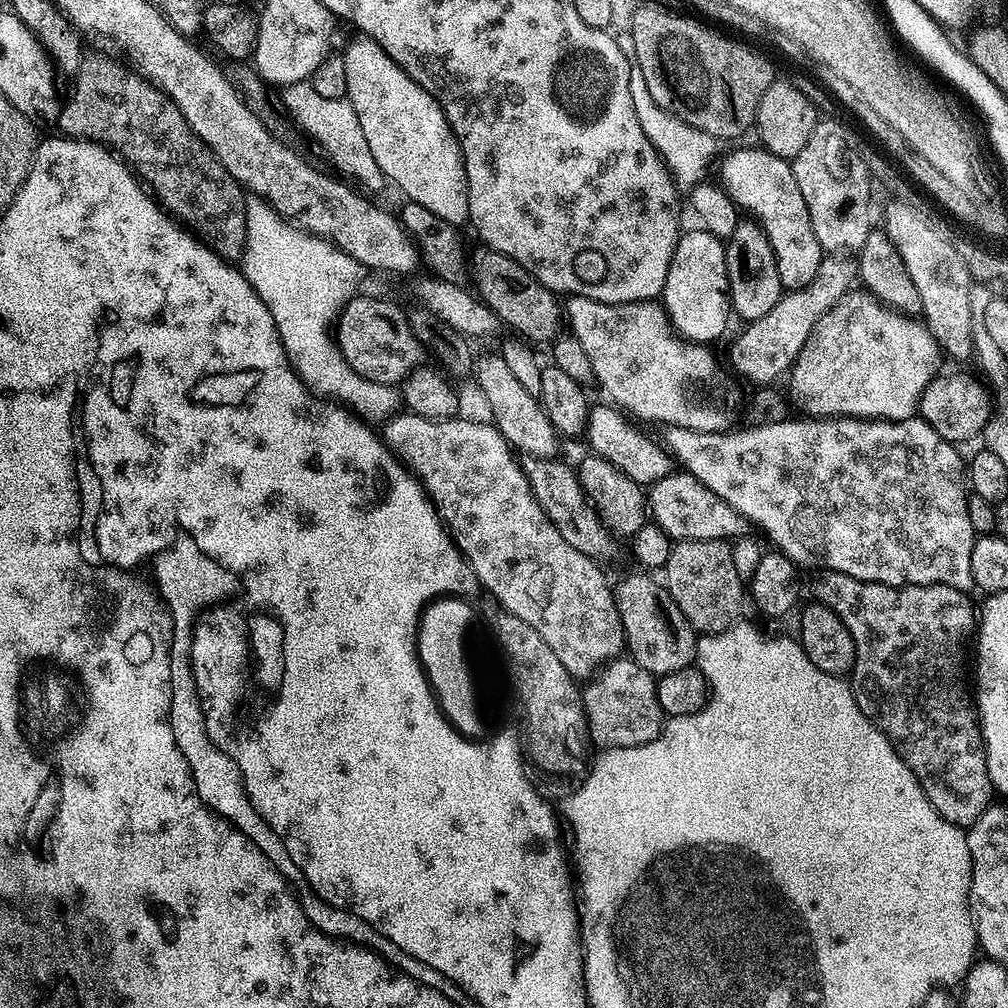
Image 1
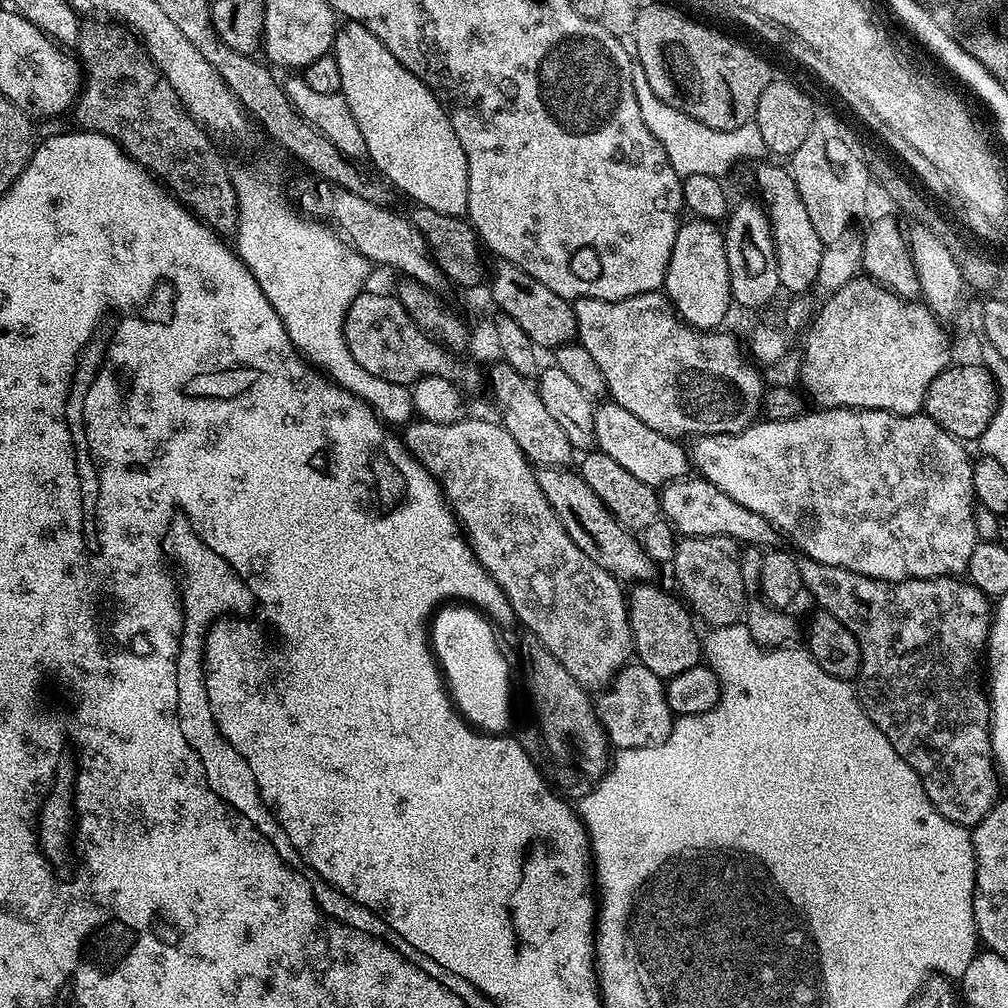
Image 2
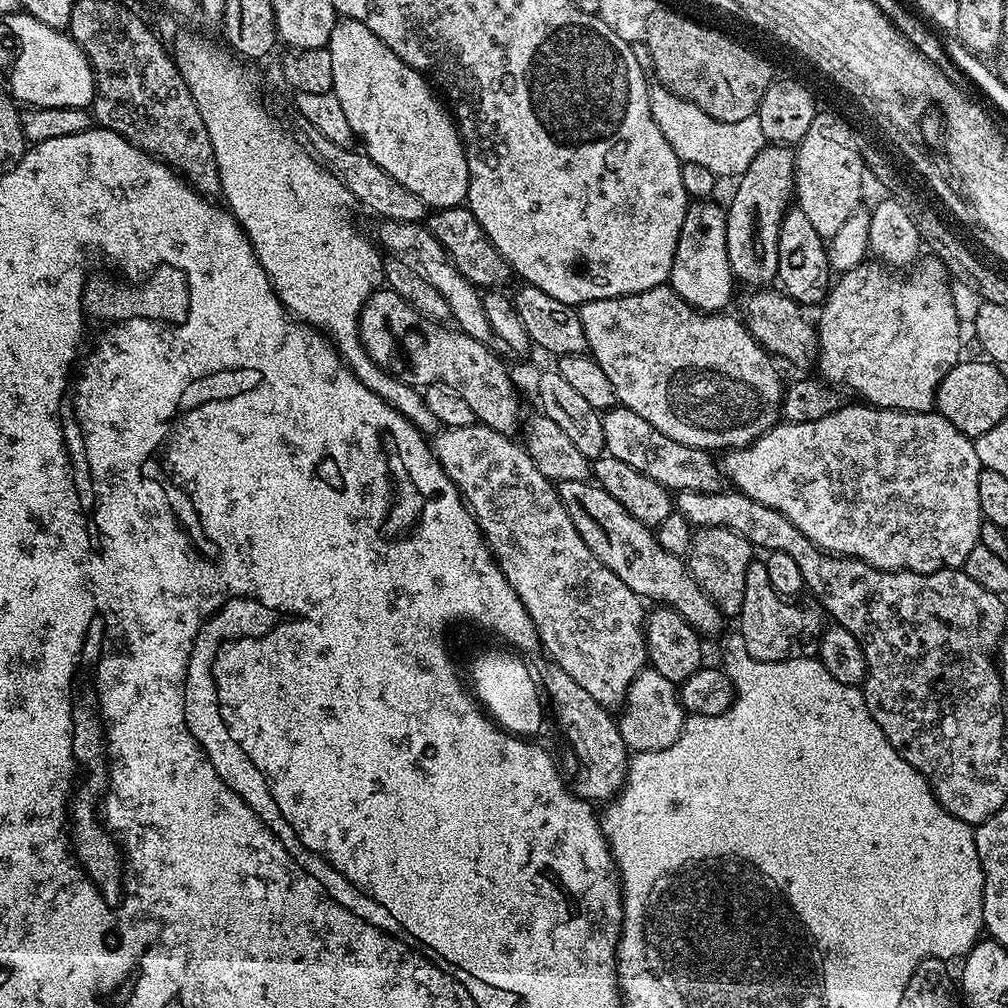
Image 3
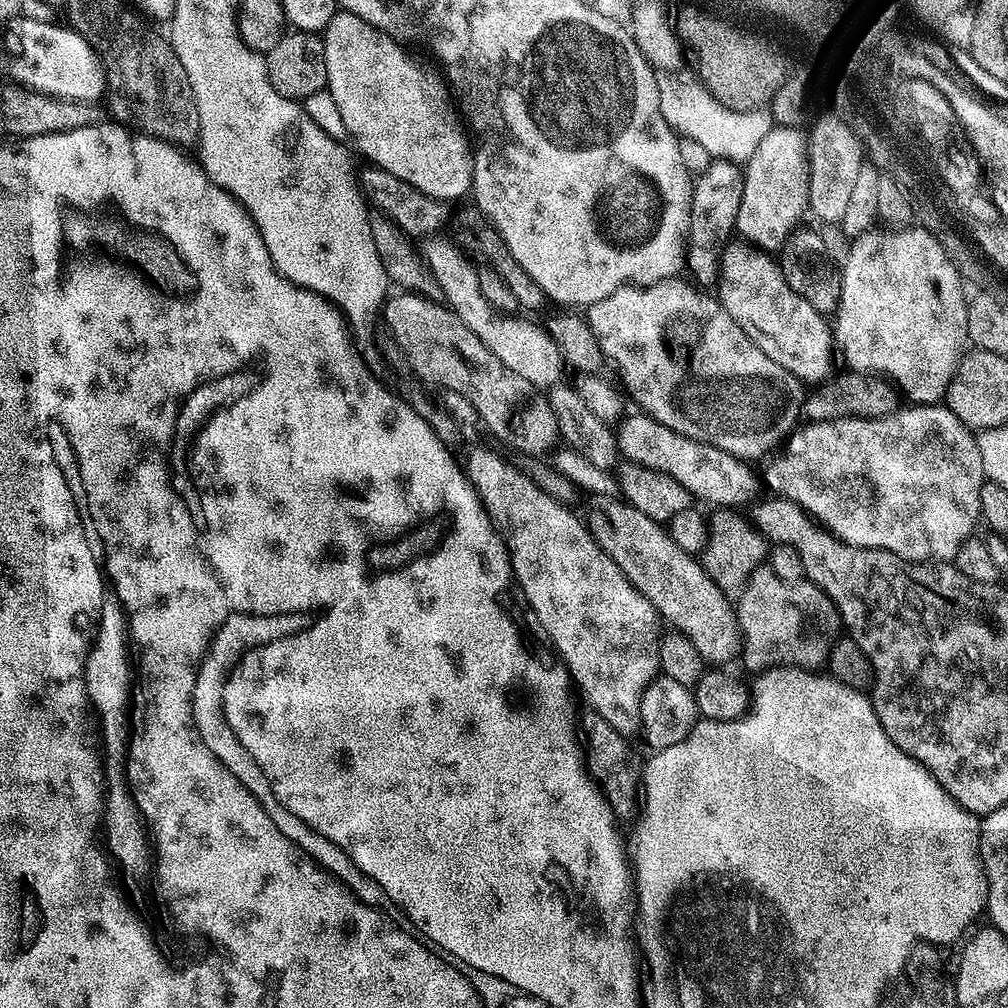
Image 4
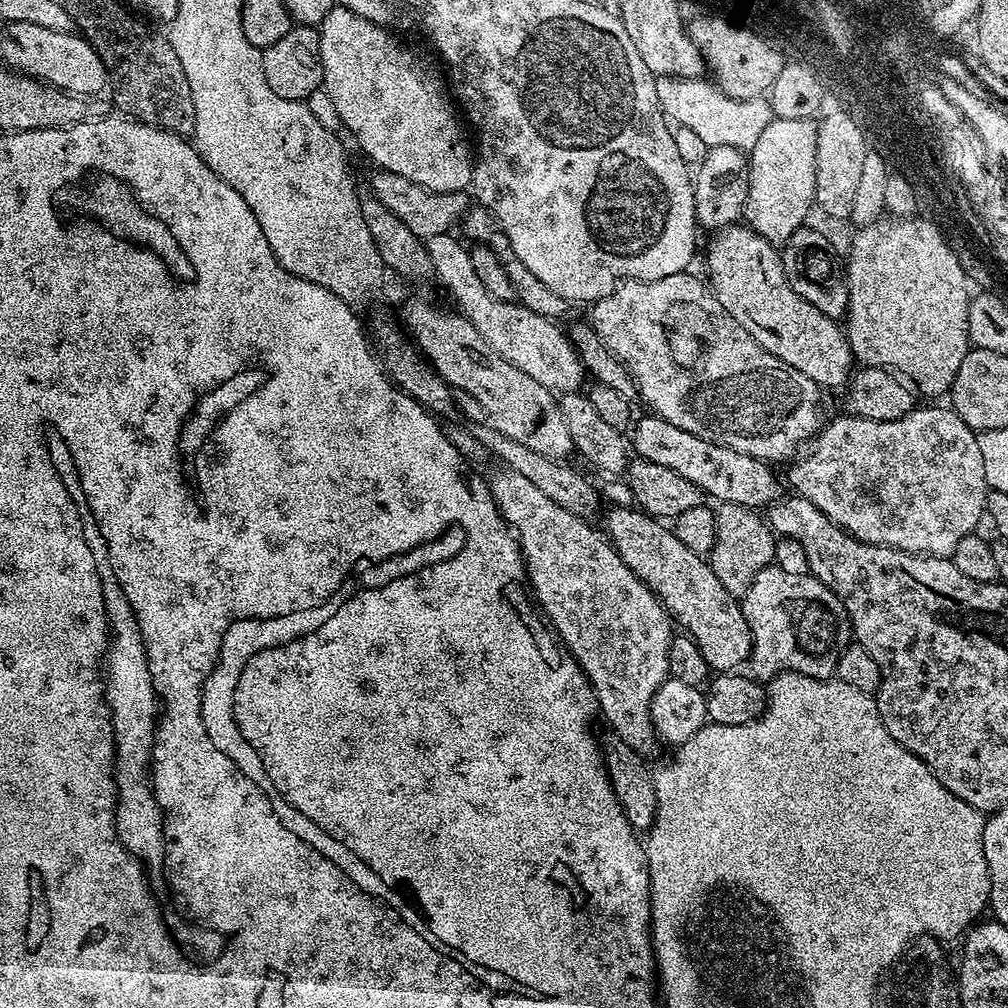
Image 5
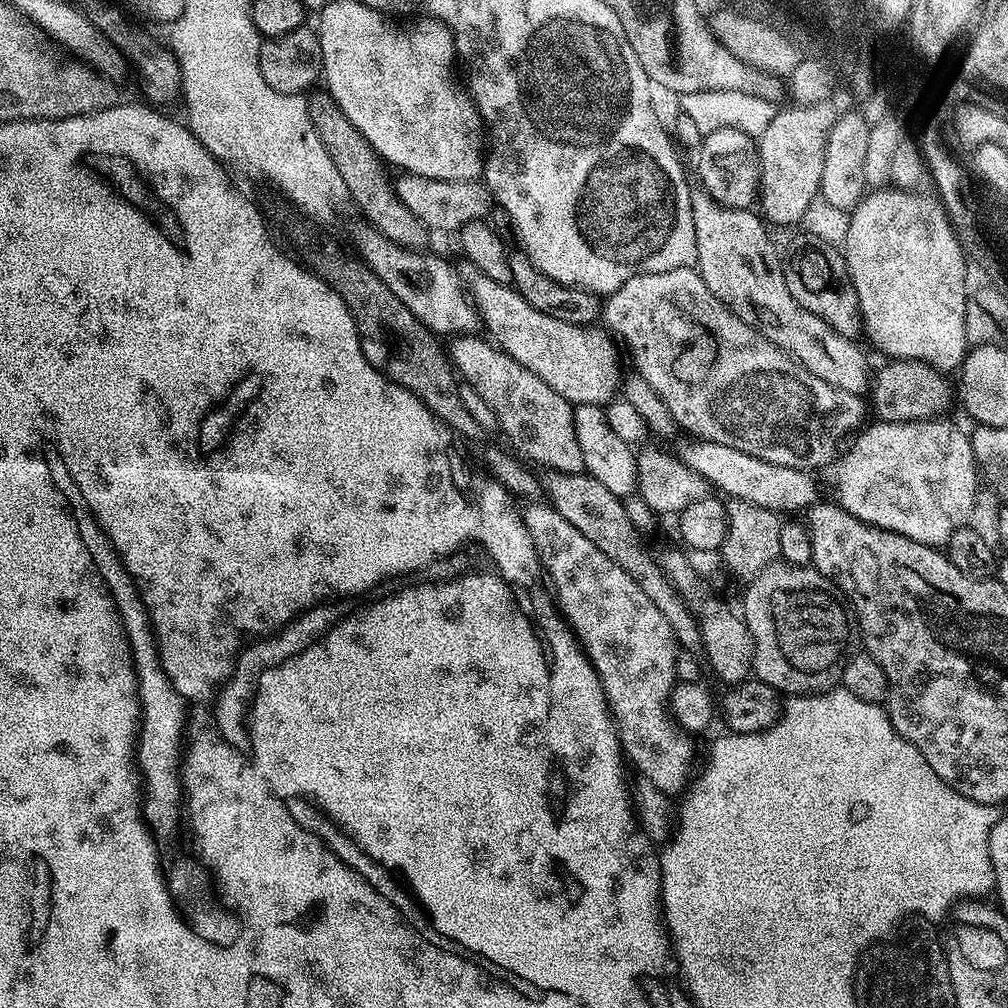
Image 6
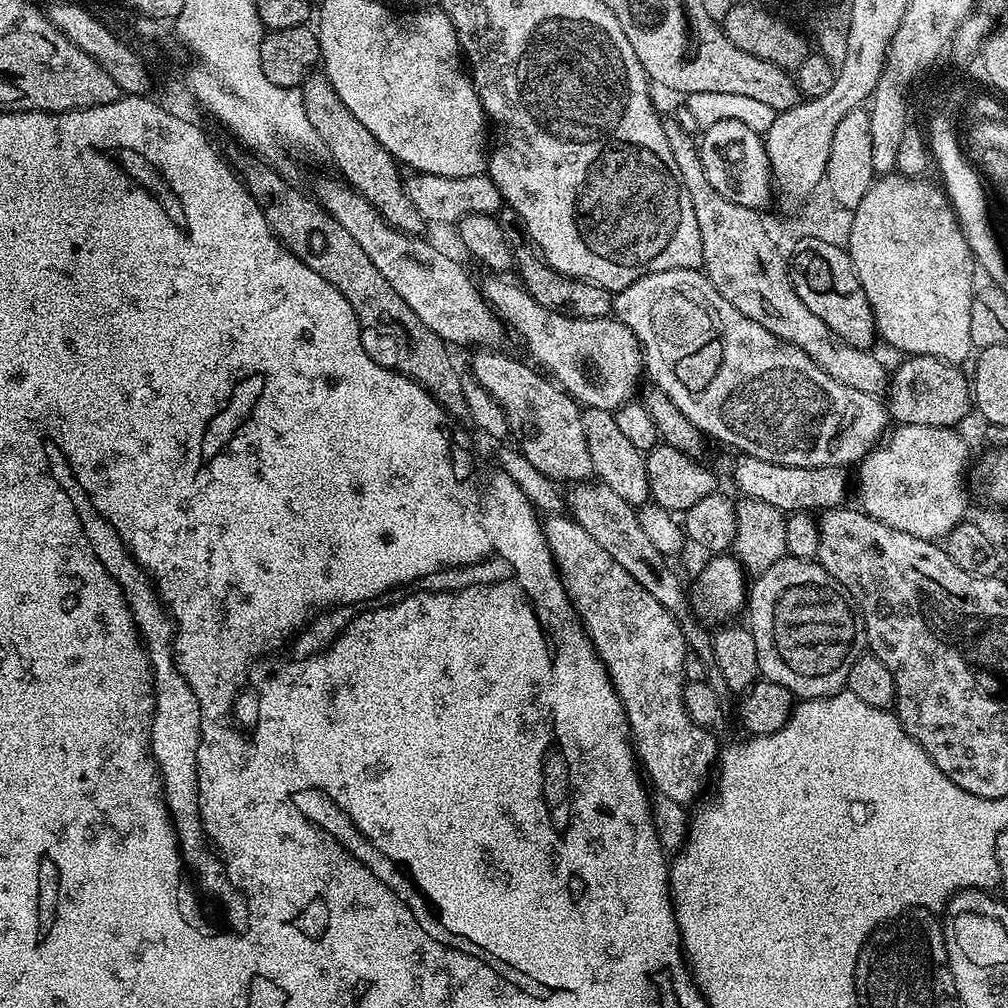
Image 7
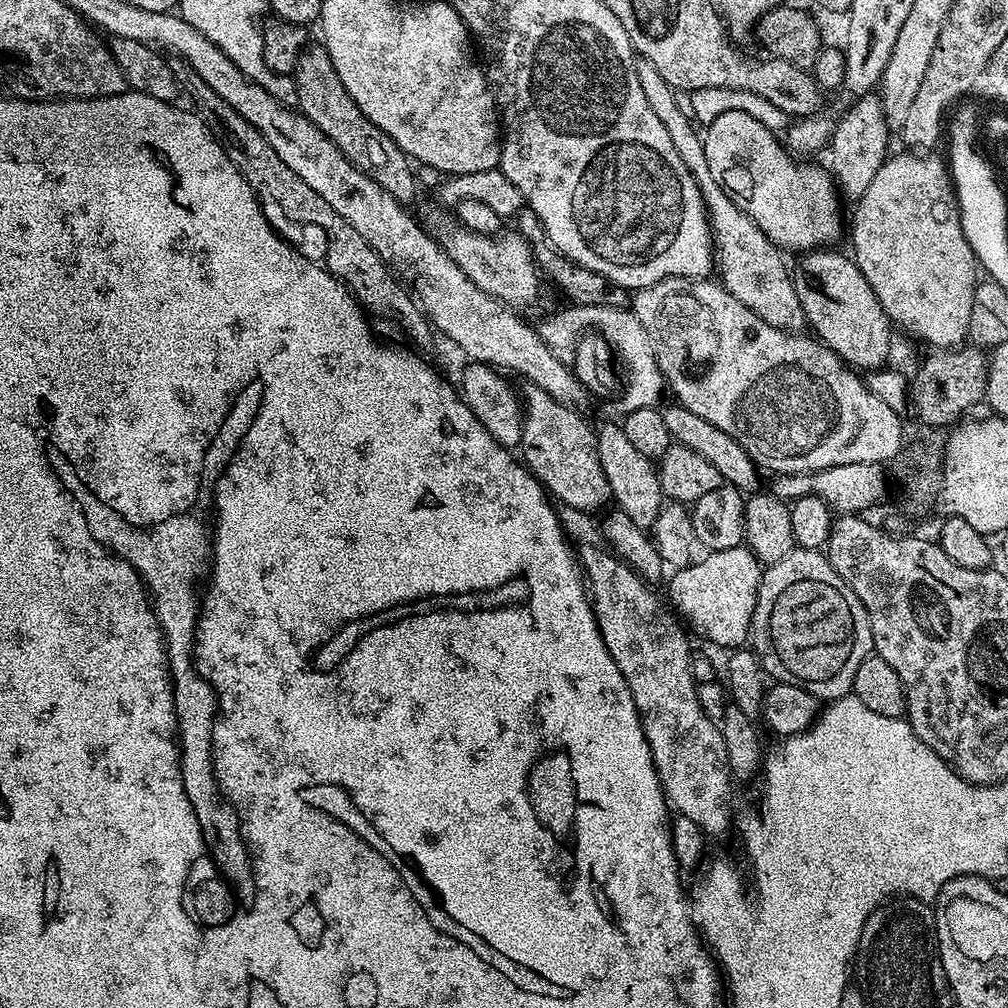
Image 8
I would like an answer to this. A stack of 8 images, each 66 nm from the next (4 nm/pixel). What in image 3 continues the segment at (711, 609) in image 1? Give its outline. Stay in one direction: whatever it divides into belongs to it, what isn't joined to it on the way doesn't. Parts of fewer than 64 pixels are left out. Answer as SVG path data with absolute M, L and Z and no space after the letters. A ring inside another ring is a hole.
M702 528L692 537L692 545L686 557L686 563L692 577L700 583L702 590L709 598L720 607L725 617L739 617L742 610L742 594L746 594L746 570L754 559L752 543L742 534L729 528Z

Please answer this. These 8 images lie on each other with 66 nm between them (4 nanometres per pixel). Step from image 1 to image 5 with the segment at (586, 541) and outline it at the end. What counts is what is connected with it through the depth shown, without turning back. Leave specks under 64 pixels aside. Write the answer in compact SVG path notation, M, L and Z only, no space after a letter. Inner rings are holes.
M615 506L603 513L604 528L612 548L630 566L630 570L653 592L677 625L702 650L713 673L731 672L739 664L747 665L752 654L752 635L744 617L741 601L718 582L707 559L678 542L675 531L657 517L641 512L639 507Z

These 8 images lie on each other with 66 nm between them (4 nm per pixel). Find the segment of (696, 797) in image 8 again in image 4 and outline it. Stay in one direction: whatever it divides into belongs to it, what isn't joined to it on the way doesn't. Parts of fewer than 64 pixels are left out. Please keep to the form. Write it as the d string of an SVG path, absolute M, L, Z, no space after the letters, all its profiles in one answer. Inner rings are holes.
M472 448L468 457L462 460L462 467L508 548L515 583L536 615L539 631L545 632L549 642L556 647L561 656L557 657L568 669L571 683L580 687L581 694L588 699L589 709L602 714L602 718L622 735L635 737L634 734L640 732L642 694L660 672L662 621L654 606L628 581L626 574L622 574L614 558L594 542L583 519L564 508L568 506L555 496L544 492L529 473L527 476L502 453L492 448Z

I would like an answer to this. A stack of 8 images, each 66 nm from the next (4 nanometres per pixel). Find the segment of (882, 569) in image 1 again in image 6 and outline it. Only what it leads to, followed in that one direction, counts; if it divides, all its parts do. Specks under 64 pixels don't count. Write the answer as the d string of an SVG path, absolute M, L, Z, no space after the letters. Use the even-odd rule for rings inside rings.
M929 418L897 424L872 422L872 425L861 427L851 437L852 445L827 465L831 499L854 518L875 528L905 536L919 544L947 545L949 538L971 521L968 519L976 508L976 491L982 485L982 476L972 449L971 435L944 419Z

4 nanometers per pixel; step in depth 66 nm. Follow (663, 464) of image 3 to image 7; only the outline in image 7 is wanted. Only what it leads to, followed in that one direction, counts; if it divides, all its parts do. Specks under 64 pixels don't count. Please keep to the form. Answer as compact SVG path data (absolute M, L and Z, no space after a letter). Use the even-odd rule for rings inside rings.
M743 454L735 457L736 465L732 468L732 476L743 495L758 498L758 502L770 502L770 506L778 506L783 512L810 512L826 508L838 508L850 496L850 476L840 466L831 468L807 468L806 466L782 466L774 462L759 460Z

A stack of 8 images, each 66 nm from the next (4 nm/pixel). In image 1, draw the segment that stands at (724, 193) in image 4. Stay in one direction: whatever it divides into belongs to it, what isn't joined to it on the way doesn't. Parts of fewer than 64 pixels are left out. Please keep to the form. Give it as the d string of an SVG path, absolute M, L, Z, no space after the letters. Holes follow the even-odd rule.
M703 230L696 232L685 231L676 243L674 258L670 262L670 270L666 274L666 286L662 303L668 314L668 323L676 335L683 337L685 341L693 344L711 345L711 340L716 340L728 328L728 316L730 317L730 301L728 298L728 271L726 270L726 258L724 250L725 241L719 240L714 234Z

